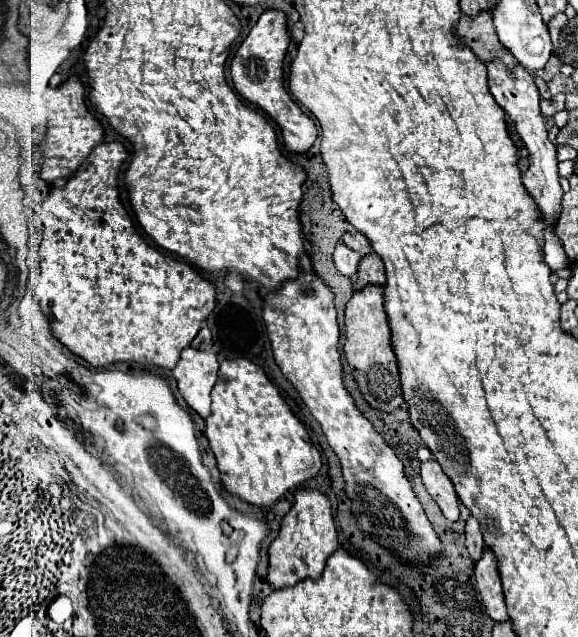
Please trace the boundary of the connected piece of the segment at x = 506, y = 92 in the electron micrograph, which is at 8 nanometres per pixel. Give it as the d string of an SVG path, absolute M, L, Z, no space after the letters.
M490 62L488 64L488 84L490 94L494 96L496 104L514 120L518 134L522 136L530 156L530 166L522 176L522 182L528 190L528 194L536 200L540 212L544 214L544 222L552 224L560 216L560 200L562 200L562 188L560 188L560 176L558 176L558 160L556 160L556 146L548 140L544 116L540 114L540 92L534 84L534 78L528 70L522 66L516 66L514 70L508 70L502 62Z

